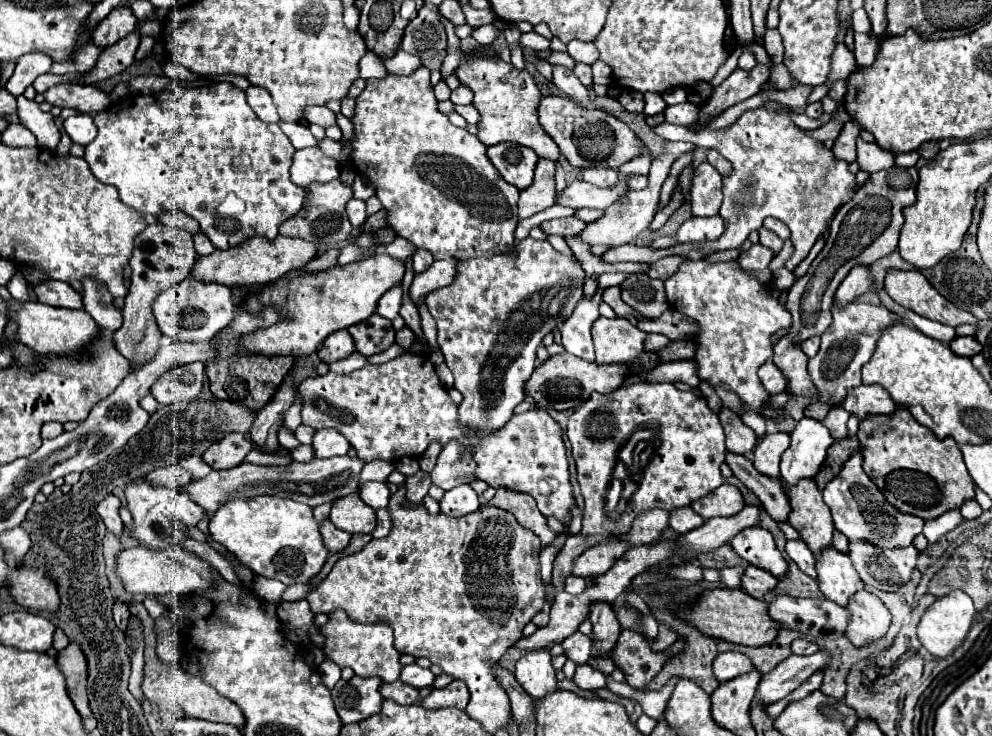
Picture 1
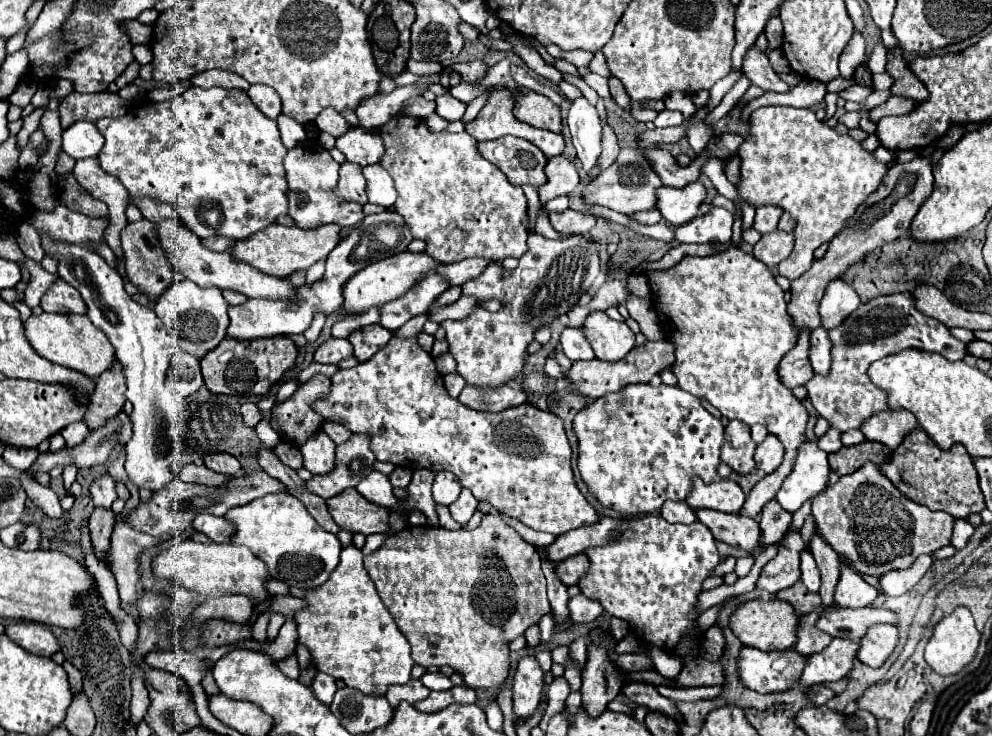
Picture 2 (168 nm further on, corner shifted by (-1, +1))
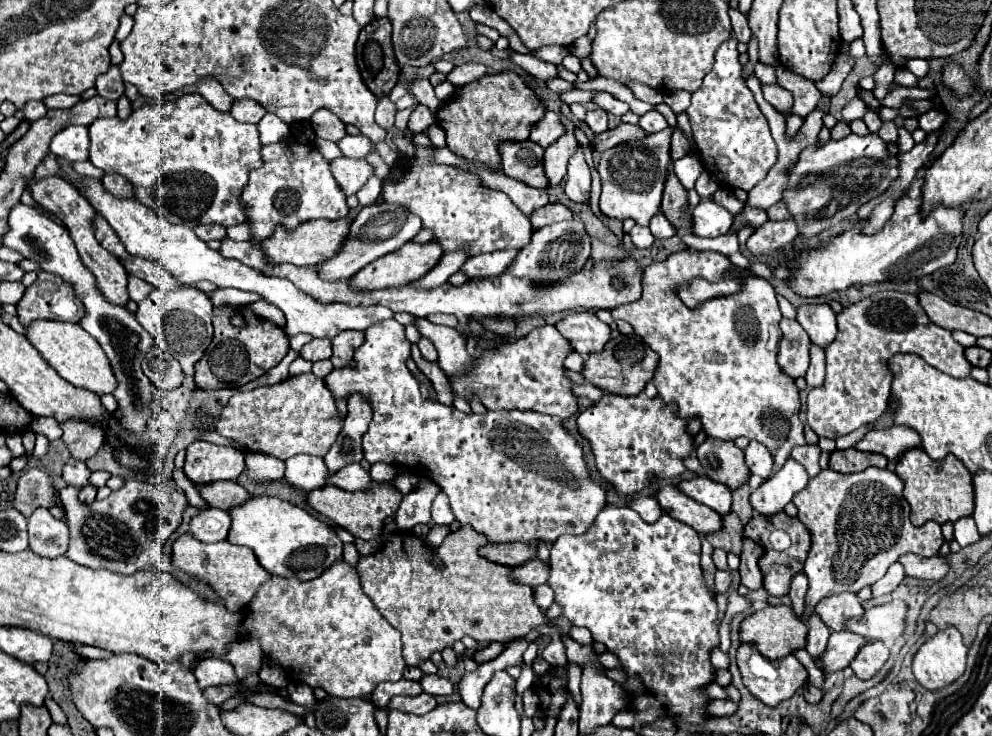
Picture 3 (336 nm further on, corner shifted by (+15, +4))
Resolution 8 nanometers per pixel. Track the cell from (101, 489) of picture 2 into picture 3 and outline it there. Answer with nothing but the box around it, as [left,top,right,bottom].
[64,459,92,489]

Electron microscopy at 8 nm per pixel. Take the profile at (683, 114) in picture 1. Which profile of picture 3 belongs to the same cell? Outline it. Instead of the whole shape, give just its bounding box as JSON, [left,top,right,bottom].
[638,109,668,133]

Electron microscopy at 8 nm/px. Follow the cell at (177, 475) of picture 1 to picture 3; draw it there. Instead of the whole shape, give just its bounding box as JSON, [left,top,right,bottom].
[194,481,250,511]

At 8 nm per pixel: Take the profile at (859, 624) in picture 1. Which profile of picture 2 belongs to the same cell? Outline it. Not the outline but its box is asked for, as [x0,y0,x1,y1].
[858,626,898,668]

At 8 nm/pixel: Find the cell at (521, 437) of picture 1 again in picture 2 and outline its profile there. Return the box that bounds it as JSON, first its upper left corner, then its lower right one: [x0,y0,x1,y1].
[314,336,600,536]

